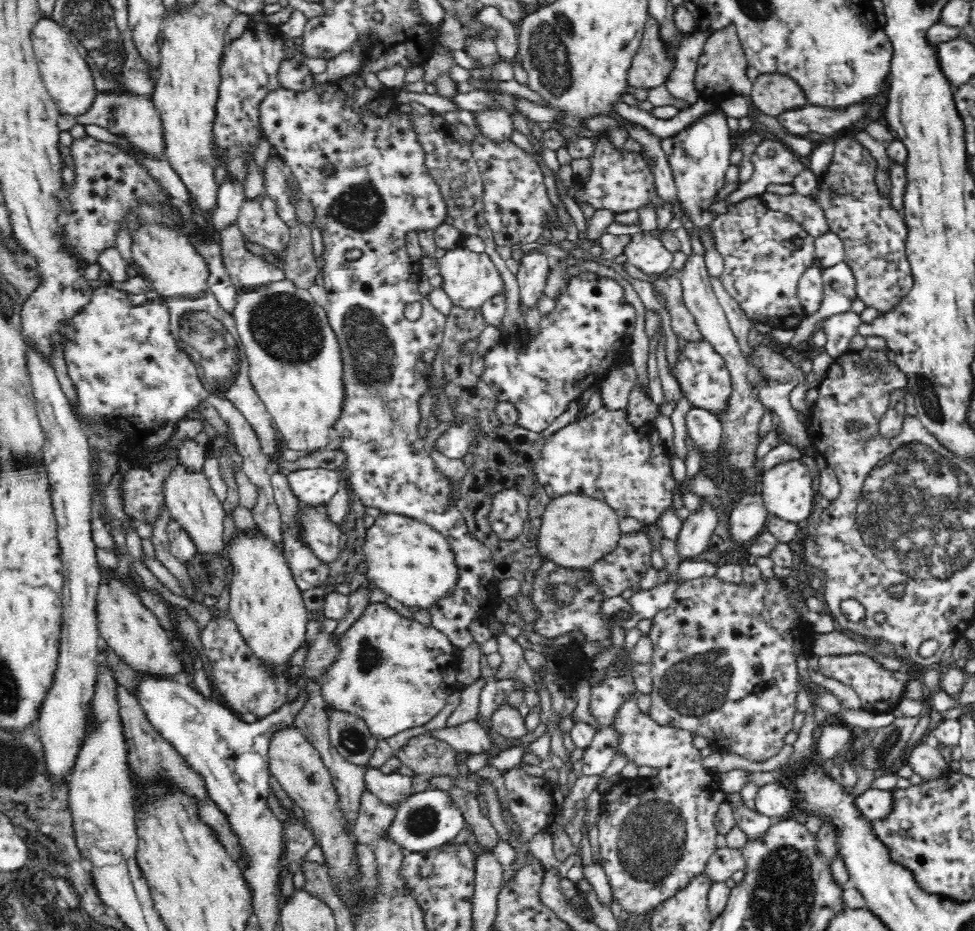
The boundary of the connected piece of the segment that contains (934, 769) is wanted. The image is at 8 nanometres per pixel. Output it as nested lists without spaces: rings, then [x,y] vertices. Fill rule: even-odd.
[[[921,741],[910,751],[907,760],[914,773],[918,773],[923,779],[932,780],[947,769],[949,757],[945,751]]]

